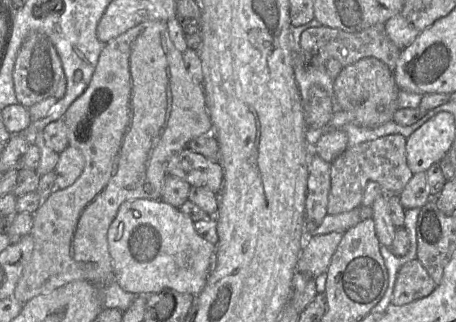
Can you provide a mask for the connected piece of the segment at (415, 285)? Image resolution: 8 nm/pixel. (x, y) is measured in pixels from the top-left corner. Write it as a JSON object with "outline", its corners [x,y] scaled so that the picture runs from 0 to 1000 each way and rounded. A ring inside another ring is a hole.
{"outline":[[[919,807],[886,820],[871,854],[857,929],[862,950],[897,944],[943,916],[958,885]]]}

